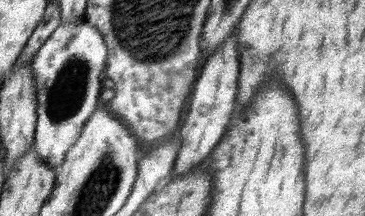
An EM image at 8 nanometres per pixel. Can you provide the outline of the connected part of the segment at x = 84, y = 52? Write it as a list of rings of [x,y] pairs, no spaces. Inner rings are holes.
[[[84,18],[79,22],[61,22],[31,60],[37,96],[33,146],[44,163],[54,170],[64,164],[64,157],[100,106],[102,72],[109,51],[99,29]]]

